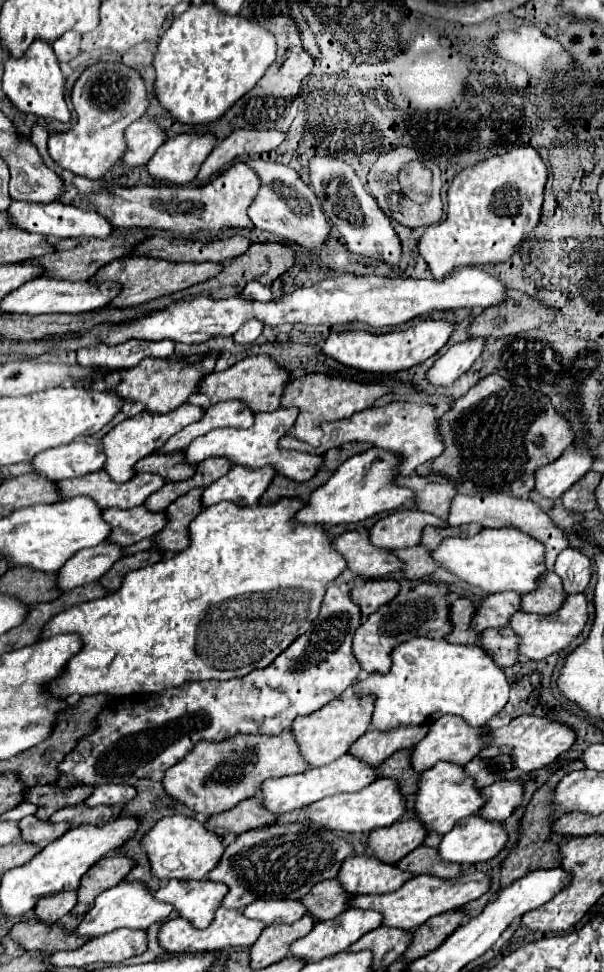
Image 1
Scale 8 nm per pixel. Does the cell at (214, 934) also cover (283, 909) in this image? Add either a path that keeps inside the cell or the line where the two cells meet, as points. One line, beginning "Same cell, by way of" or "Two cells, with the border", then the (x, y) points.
Two cells, with the border (241, 911), (241, 913), (246, 918), (252, 920), (259, 920), (260, 922), (263, 922), (265, 926)

